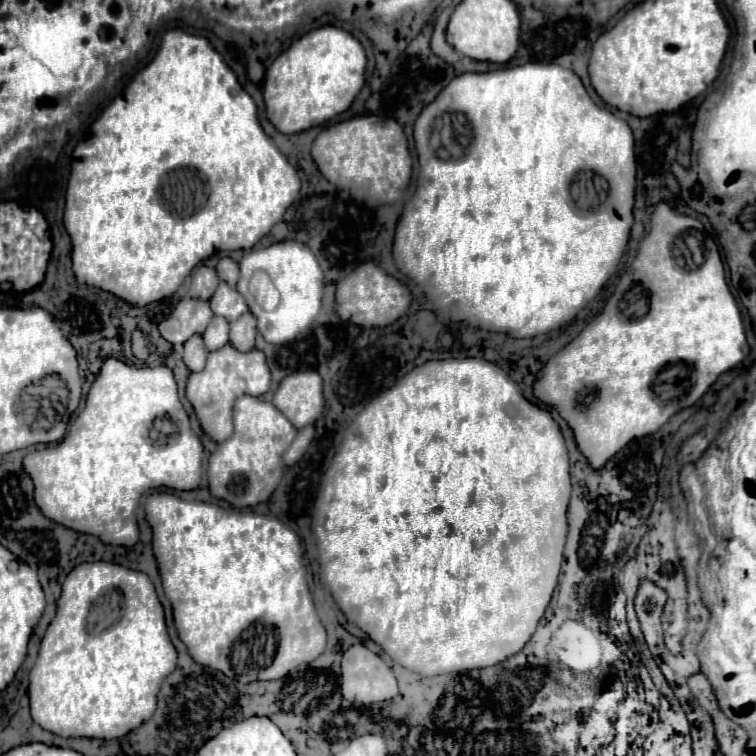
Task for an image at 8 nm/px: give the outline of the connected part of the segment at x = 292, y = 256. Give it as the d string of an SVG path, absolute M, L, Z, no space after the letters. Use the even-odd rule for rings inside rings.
M279 242L279 244L271 244L269 248L263 248L261 252L259 250L249 252L241 260L239 266L241 266L241 278L239 278L237 290L247 298L249 310L257 318L257 328L259 328L261 336L267 342L271 342L271 344L291 342L319 314L319 310L321 310L321 298L323 298L323 272L319 268L317 258L313 256L313 252L305 244L299 244L299 242ZM259 270L265 272L271 278L273 286L277 288L277 292L281 296L275 310L263 310L255 302L255 296L247 288L249 278L255 272L259 272Z

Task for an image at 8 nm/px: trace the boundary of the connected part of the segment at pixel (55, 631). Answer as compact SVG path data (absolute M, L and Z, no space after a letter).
M111 562L79 564L63 582L57 614L29 674L31 718L63 738L121 738L151 718L159 686L175 664L177 652L167 636L163 606L147 574Z

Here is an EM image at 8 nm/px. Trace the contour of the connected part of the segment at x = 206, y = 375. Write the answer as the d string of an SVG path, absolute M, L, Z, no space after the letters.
M227 344L209 354L205 370L201 370L197 374L189 374L187 400L193 404L203 432L211 434L211 440L223 442L231 434L229 416L231 416L235 398L239 398L239 394L263 396L269 390L269 384L271 384L271 372L265 364L265 354L261 350L237 352L231 344Z

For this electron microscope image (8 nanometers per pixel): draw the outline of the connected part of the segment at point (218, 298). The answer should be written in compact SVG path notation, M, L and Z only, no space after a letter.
M225 282L219 284L219 288L211 296L209 304L211 304L211 310L215 316L223 316L229 322L235 322L239 316L243 316L247 312L247 304L245 304L243 296L235 288L229 288Z

